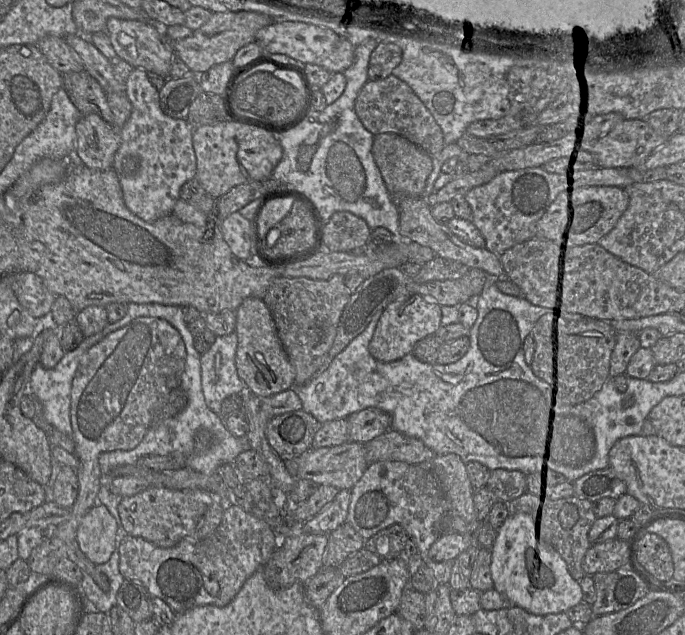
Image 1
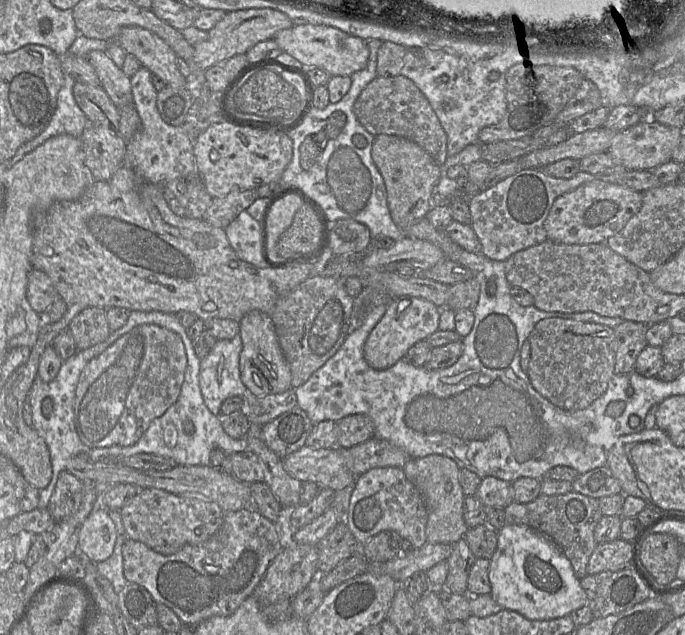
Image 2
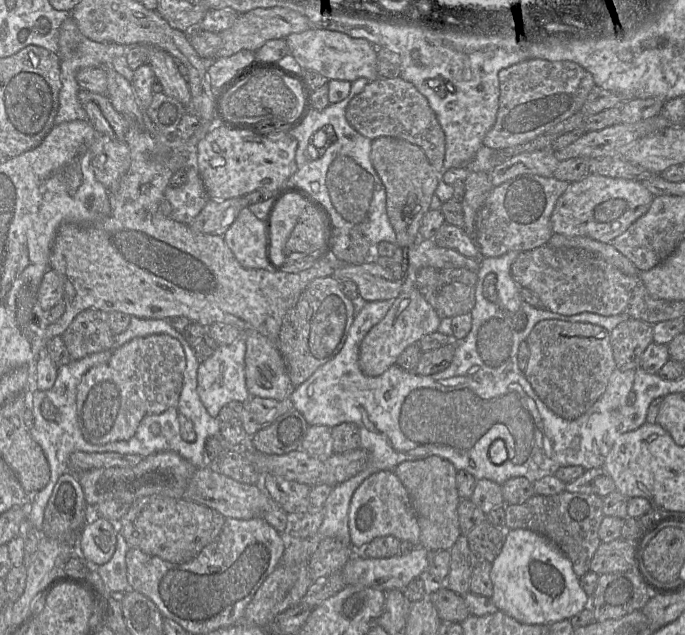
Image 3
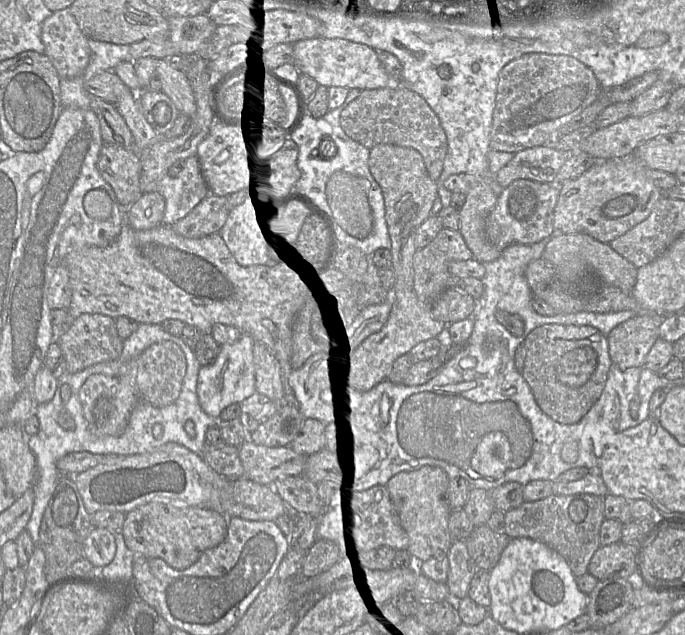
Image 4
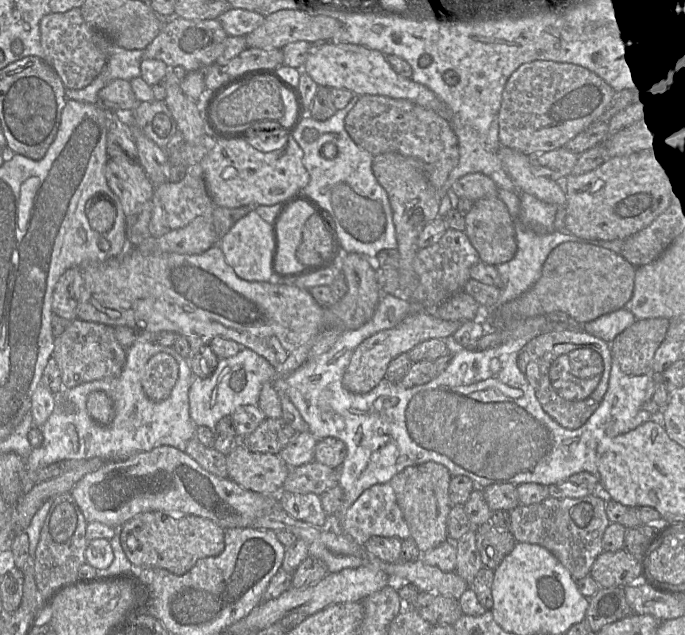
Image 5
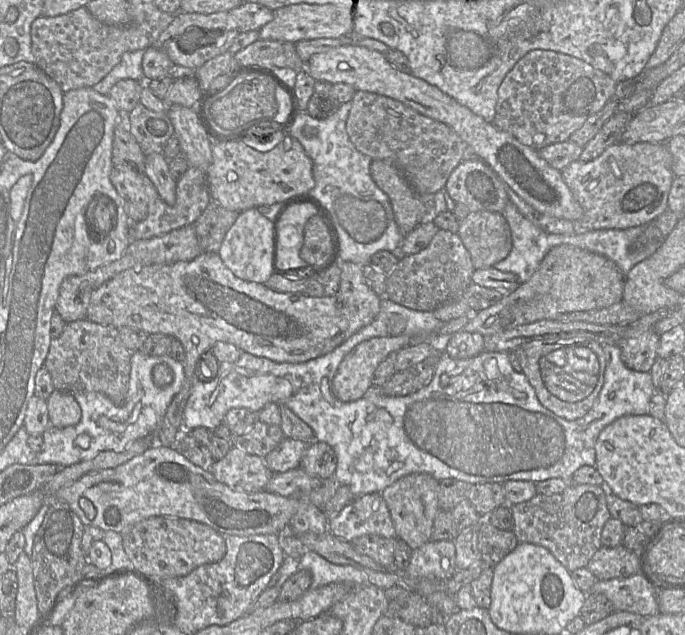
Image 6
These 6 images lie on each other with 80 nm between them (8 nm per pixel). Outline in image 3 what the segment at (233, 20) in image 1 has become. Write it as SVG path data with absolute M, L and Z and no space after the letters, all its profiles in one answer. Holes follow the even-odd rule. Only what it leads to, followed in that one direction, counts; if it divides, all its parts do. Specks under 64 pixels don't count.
M254 9L240 14L231 27L220 33L222 43L217 52L217 58L229 57L243 50L255 52L270 40L285 40L289 35L306 31L309 28L313 27L310 27L305 17L289 9Z

